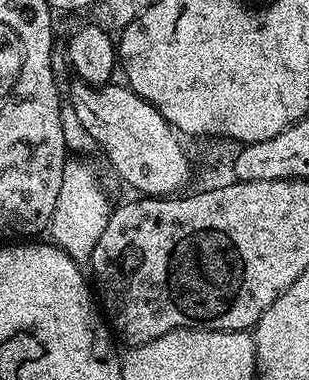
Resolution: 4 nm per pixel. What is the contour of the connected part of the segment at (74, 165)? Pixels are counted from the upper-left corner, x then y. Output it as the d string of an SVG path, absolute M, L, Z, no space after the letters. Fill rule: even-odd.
M70 158L62 174L57 204L51 218L49 235L56 246L76 261L90 258L93 246L104 232L111 212L106 195L103 193L94 171L83 161ZM52 235L52 236L51 236Z

